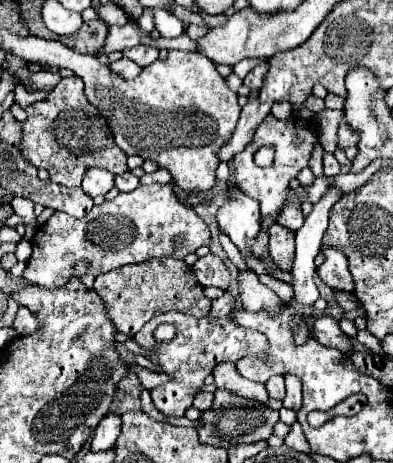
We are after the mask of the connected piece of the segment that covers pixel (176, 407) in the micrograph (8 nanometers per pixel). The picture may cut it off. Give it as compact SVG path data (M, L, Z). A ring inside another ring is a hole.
M171 311L171 313L163 313L153 317L149 323L143 325L143 329L139 333L135 333L135 341L145 349L155 349L157 355L155 359L151 359L153 363L159 363L163 367L163 373L171 375L173 381L157 387L151 391L153 403L155 407L169 417L183 417L185 409L191 407L197 389L203 385L205 377L213 371L213 367L221 361L239 361L243 357L249 355L261 355L269 349L269 341L263 333L253 331L253 329L243 329L241 325L235 325L235 321L231 321L229 317L223 319L197 319L179 311ZM161 323L171 323L177 327L177 335L167 341L167 343L157 343L155 341L155 329Z

